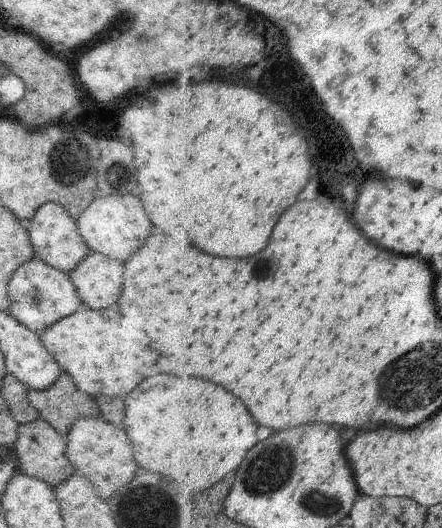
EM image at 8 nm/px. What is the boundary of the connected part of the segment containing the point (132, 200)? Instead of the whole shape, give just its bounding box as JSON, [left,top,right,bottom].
[76,193,153,264]

